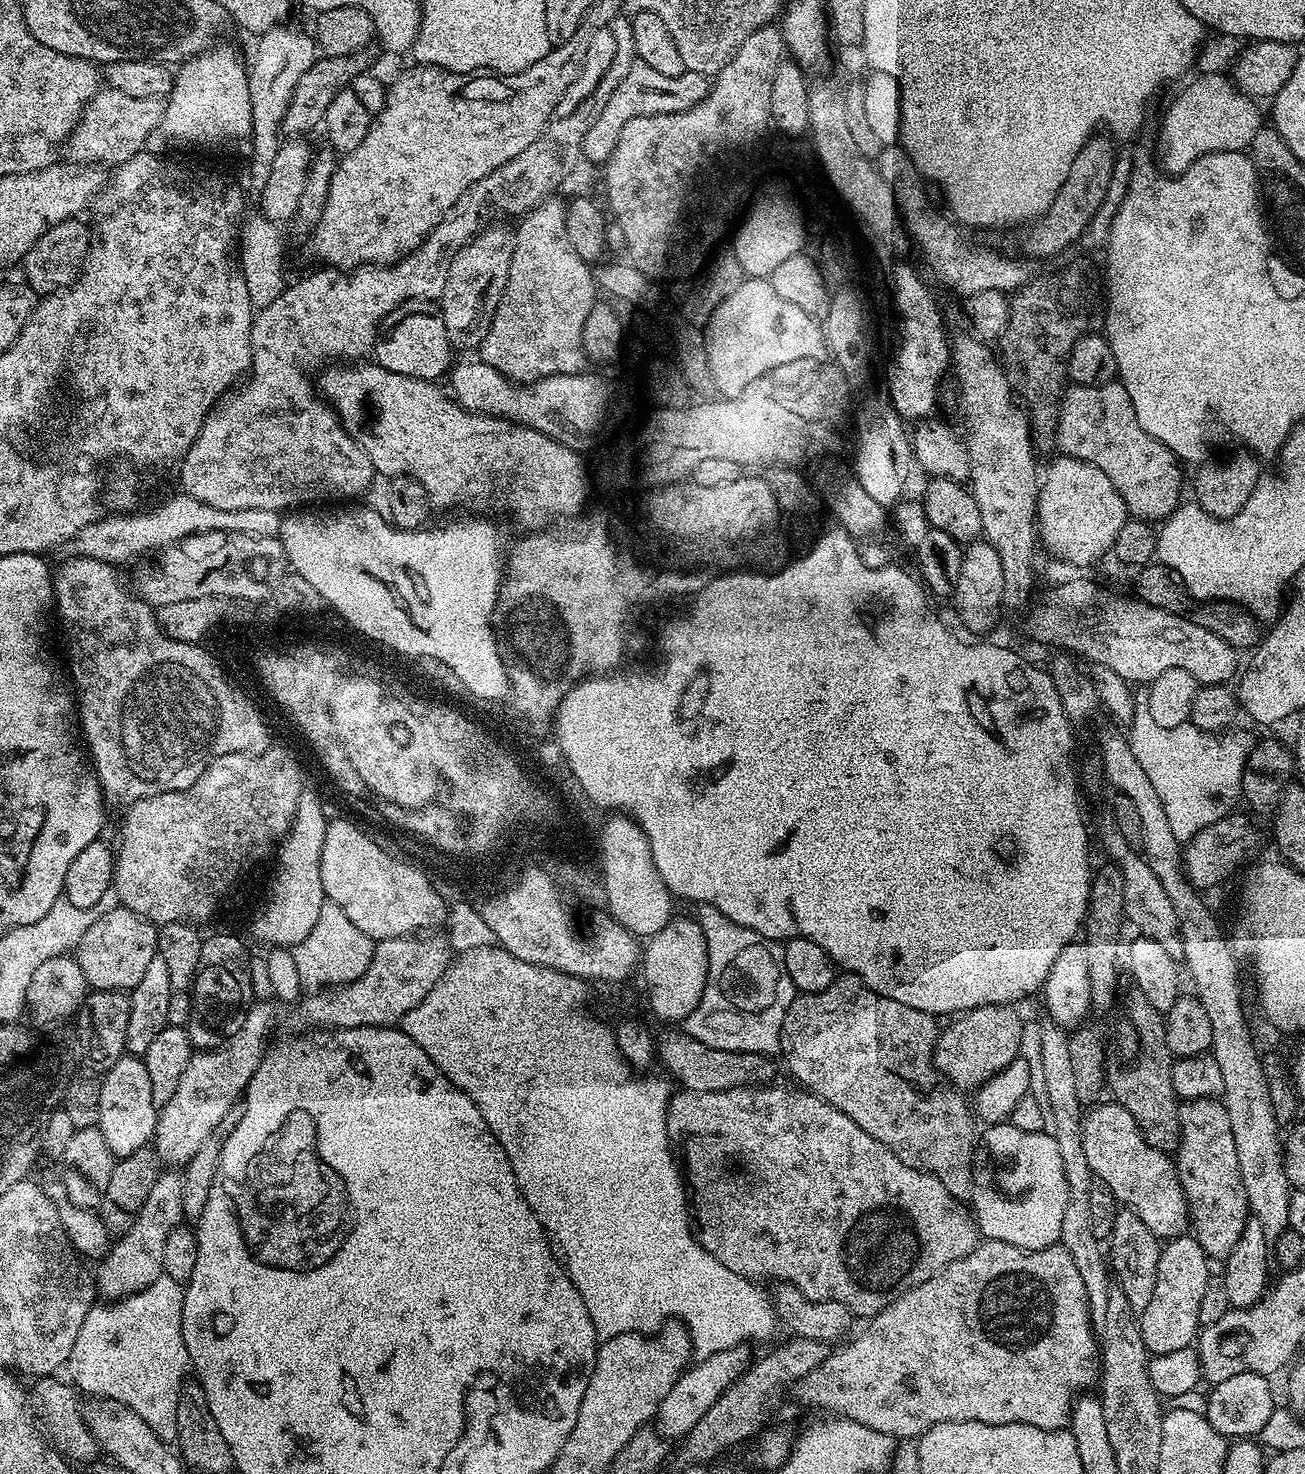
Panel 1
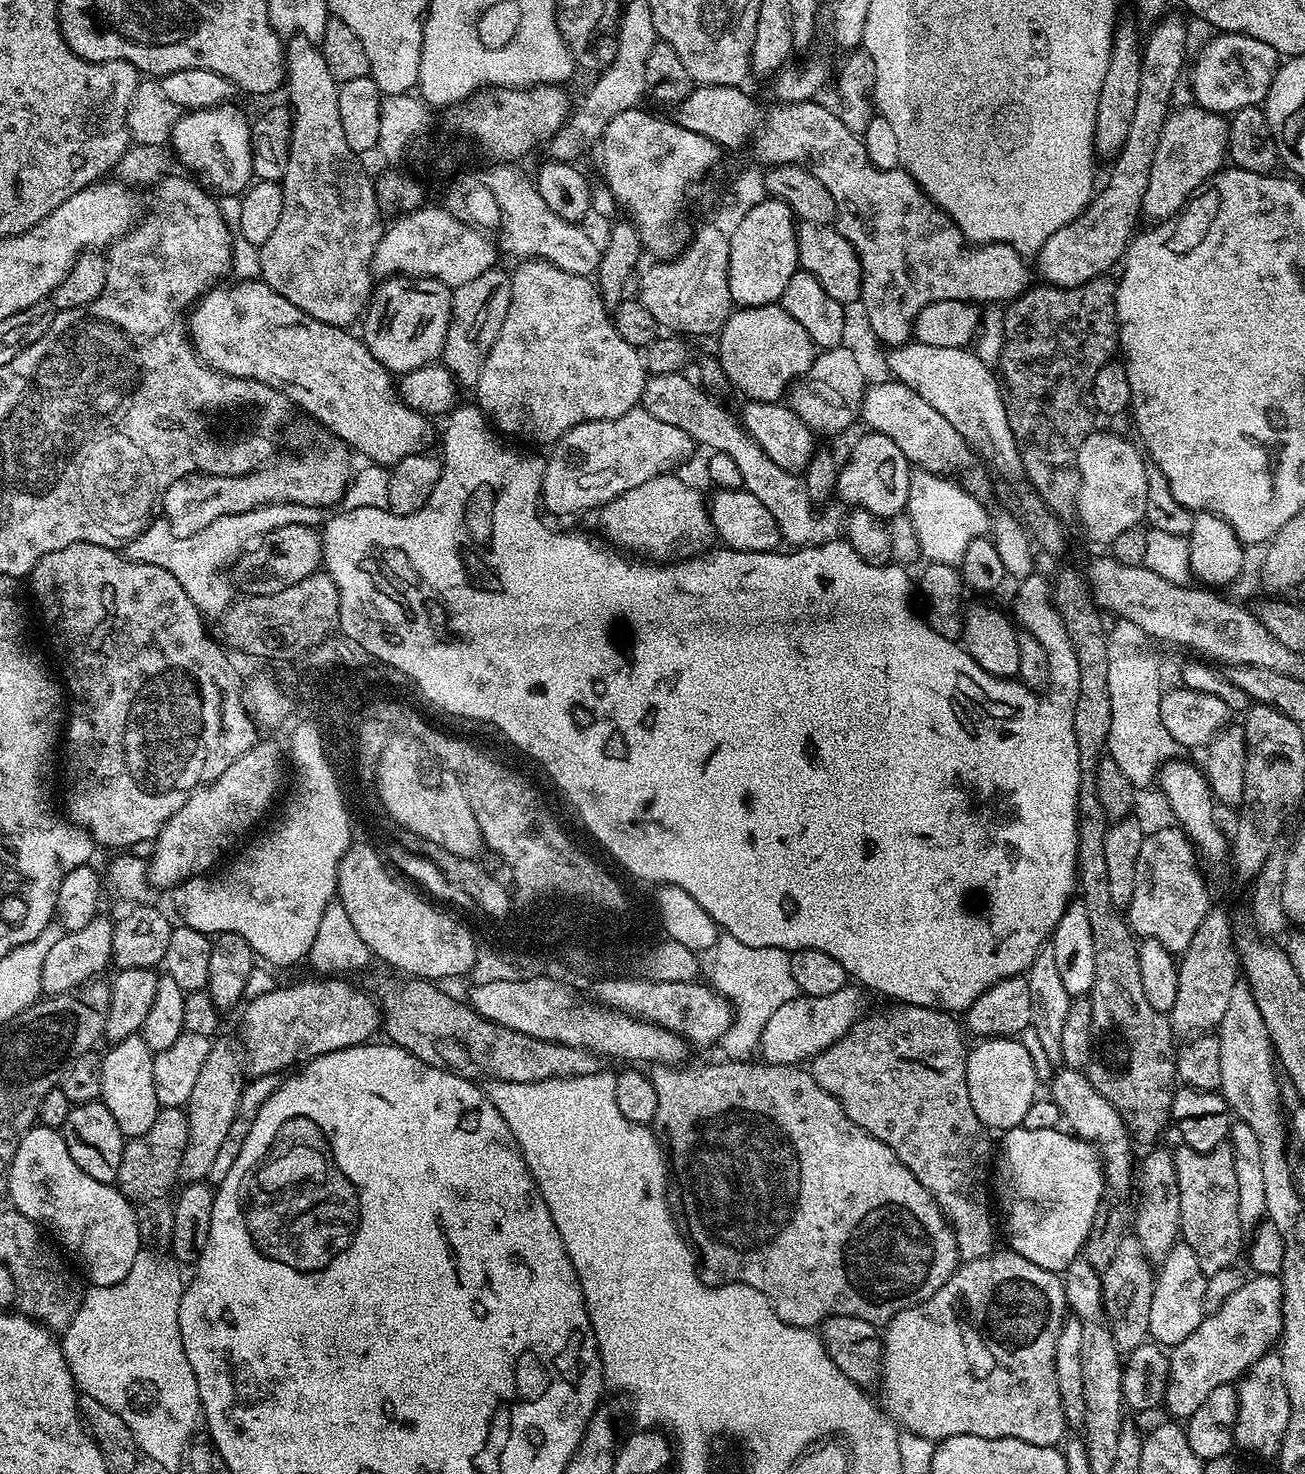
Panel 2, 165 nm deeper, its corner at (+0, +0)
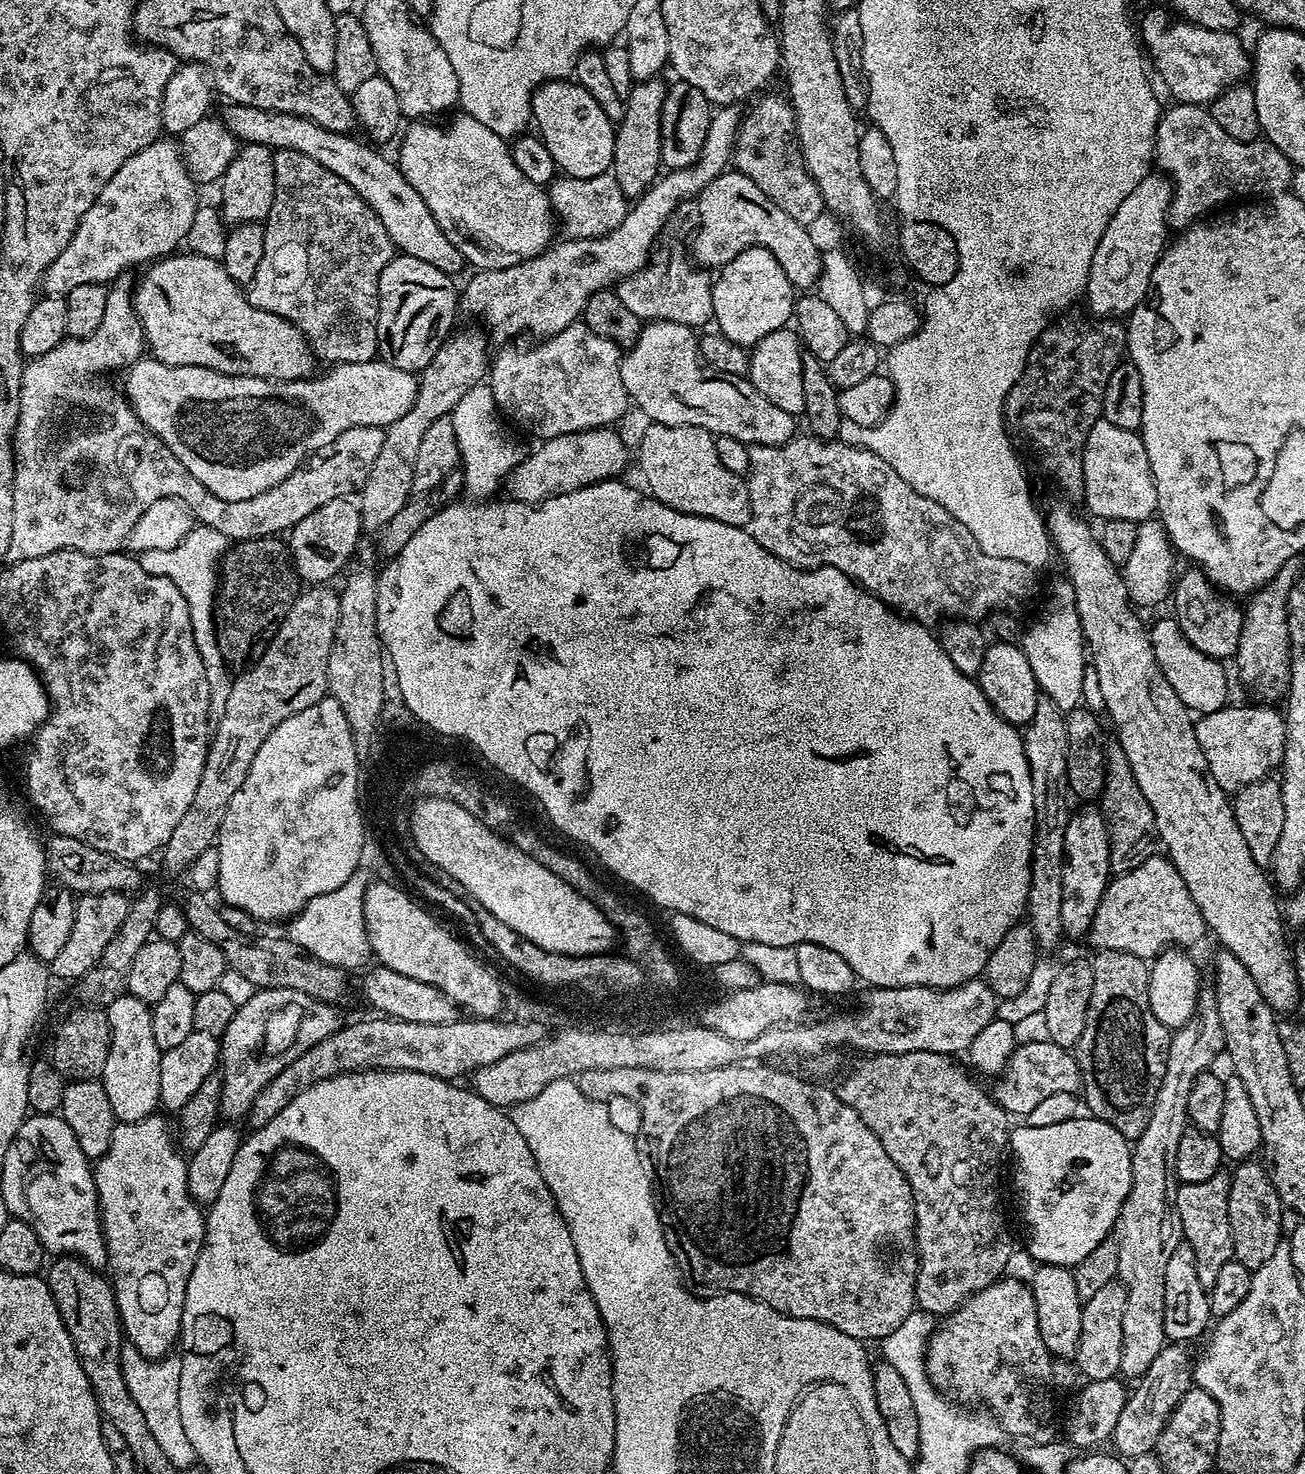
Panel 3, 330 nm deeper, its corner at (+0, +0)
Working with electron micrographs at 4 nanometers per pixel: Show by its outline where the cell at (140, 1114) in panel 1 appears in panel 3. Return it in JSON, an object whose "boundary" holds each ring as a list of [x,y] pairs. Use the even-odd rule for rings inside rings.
{"boundary":[[[125,994],[107,1005],[106,1011],[112,1027],[110,1054],[106,1054],[106,1070],[102,1077],[106,1098],[110,1098],[119,1123],[138,1122],[161,1107],[158,1086],[161,1051],[154,1042],[152,1010],[146,1002]]]}

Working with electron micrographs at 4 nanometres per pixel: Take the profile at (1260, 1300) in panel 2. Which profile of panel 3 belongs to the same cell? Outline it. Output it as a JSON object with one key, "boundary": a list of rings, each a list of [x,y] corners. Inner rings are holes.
{"boundary":[[[1180,1342],[1165,1343],[1158,1358],[1154,1358],[1143,1376],[1139,1377],[1137,1384],[1140,1385],[1131,1389],[1126,1406],[1122,1408],[1122,1415],[1118,1418],[1118,1426],[1114,1426],[1110,1437],[1110,1444],[1117,1448],[1113,1449],[1121,1457],[1131,1458],[1152,1452],[1160,1440],[1170,1414],[1188,1389],[1193,1387],[1194,1356],[1184,1348],[1187,1347]]]}

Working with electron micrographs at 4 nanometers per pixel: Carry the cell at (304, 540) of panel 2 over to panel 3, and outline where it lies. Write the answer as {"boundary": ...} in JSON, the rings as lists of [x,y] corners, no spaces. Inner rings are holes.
{"boundary":[[[345,498],[326,502],[326,506],[318,506],[314,514],[306,514],[306,518],[302,518],[302,522],[295,524],[287,533],[286,547],[295,575],[308,586],[332,582],[328,580],[334,579],[336,575],[339,577],[357,555],[356,543],[360,536],[360,506],[355,499]]]}

